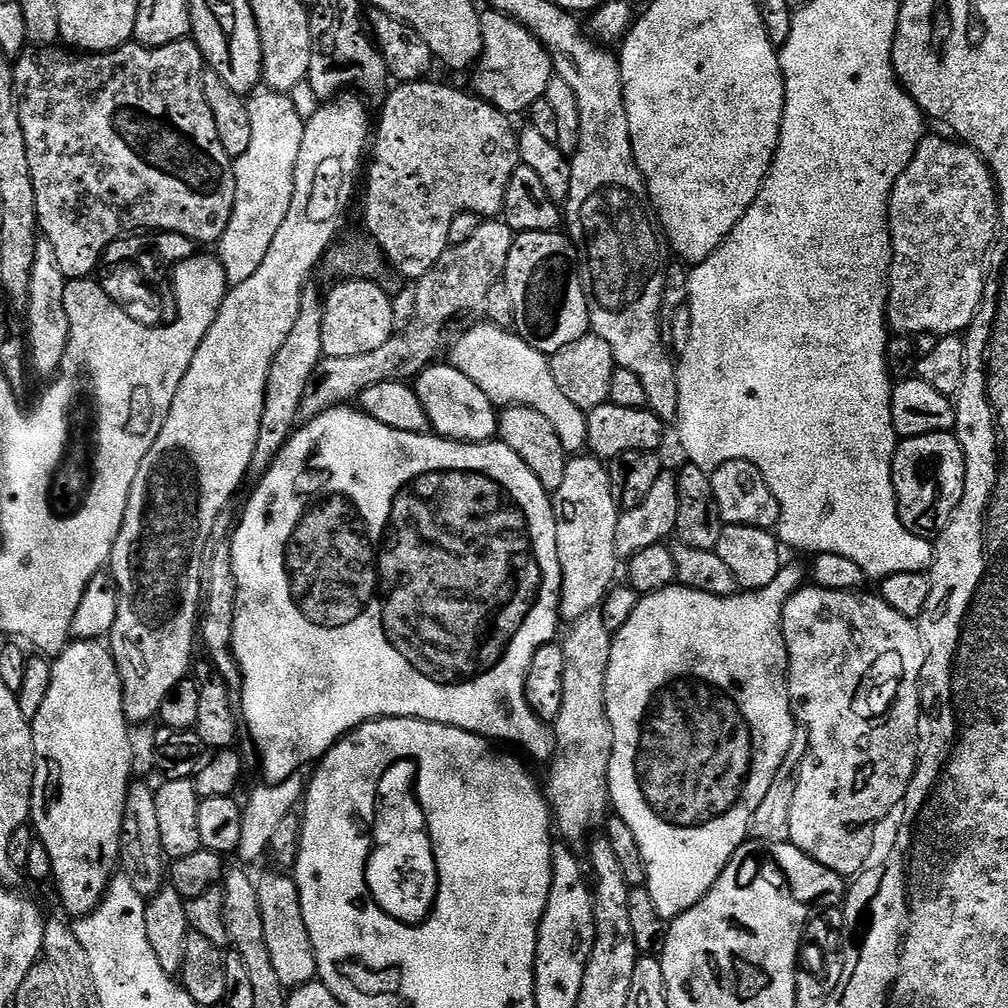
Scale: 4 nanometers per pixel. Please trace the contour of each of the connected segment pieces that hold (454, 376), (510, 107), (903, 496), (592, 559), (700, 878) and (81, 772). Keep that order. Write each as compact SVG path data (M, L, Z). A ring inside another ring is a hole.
M437 362L424 369L414 381L414 387L428 415L428 423L435 435L446 440L470 444L491 441L498 432L498 408L492 400L462 370L448 362Z
M487 11L480 12L484 52L471 73L471 87L475 95L493 104L499 112L527 113L528 107L534 102L544 99L548 83L554 75L552 56L525 24L520 24L502 12Z
M935 432L901 439L892 463L896 513L902 526L923 540L935 541L952 520L962 502L964 482L970 473L962 446L952 432Z
M591 454L573 455L566 466L562 486L552 496L552 512L556 516L558 562L564 575L560 587L560 619L575 622L587 612L599 609L618 580L614 530L620 512L611 493L609 469Z
M785 563L777 577L765 588L740 590L734 596L702 594L683 586L664 588L661 592L641 595L634 614L630 614L630 622L626 622L626 626L622 626L622 630L613 635L610 670L606 674L606 710L614 734L608 767L608 795L615 815L620 816L626 826L630 826L634 839L638 841L638 850L642 850L642 862L648 875L646 887L650 898L654 898L658 914L662 914L664 920L675 920L686 910L693 908L712 889L730 858L749 839L751 816L766 797L782 762L794 751L795 744L792 743L796 740L798 721L788 693L788 651L780 619L786 602L799 588L805 587L805 584L805 565L803 568L800 564Z
M94 640L69 643L52 660L50 690L46 690L46 702L42 702L42 710L38 710L32 720L32 737L37 757L44 759L45 756L50 763L56 764L56 772L60 775L56 780L56 801L44 816L40 834L38 830L38 840L50 854L56 892L72 918L88 916L100 905L108 883L118 868L126 794L134 776L129 731L130 725L124 716L122 678L111 651Z

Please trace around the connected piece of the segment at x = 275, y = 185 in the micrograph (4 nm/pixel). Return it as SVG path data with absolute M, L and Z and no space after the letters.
M260 90L248 100L250 110L250 126L254 135L250 138L250 147L246 154L235 157L236 169L236 201L234 214L230 214L230 226L226 226L226 234L222 234L218 245L218 259L226 270L229 285L235 286L246 282L253 274L258 274L258 266L270 251L270 242L274 242L274 234L286 219L286 210L290 210L290 198L294 194L294 166L298 166L298 150L302 150L302 134L305 121L294 110L291 95L271 90Z

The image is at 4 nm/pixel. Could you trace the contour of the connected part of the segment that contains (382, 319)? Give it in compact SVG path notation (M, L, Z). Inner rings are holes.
M340 280L337 285L332 293L324 296L322 350L325 356L354 358L354 354L370 354L370 350L386 346L398 328L392 309L393 297L387 296L373 280Z

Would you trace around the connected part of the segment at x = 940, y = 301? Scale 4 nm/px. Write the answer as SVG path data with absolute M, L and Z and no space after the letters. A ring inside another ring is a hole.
M932 134L925 135L920 141L910 166L906 166L906 170L898 178L888 203L888 221L892 239L892 268L888 272L888 327L893 333L902 336L914 337L923 332L929 332L938 337L963 333L971 328L972 319L976 317L976 311L979 310L984 297L986 261L993 251L991 250L992 243L995 242L996 232L998 233L1000 228L1000 197L996 191L996 179L992 176L991 168L974 149L963 142L948 140L943 140L940 136L932 136Z

